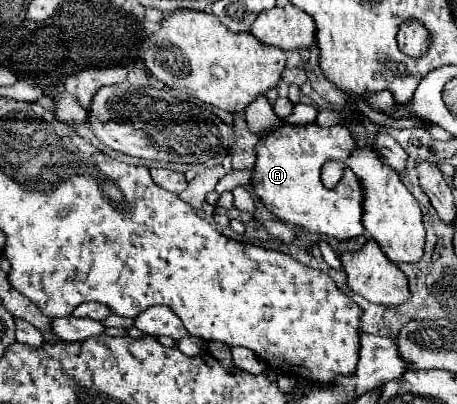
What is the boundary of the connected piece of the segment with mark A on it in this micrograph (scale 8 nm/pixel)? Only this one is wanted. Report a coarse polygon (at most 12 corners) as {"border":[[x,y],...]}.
{"border":[[283,124],[259,138],[253,190],[279,220],[361,236],[361,182],[333,190],[349,130]]}

